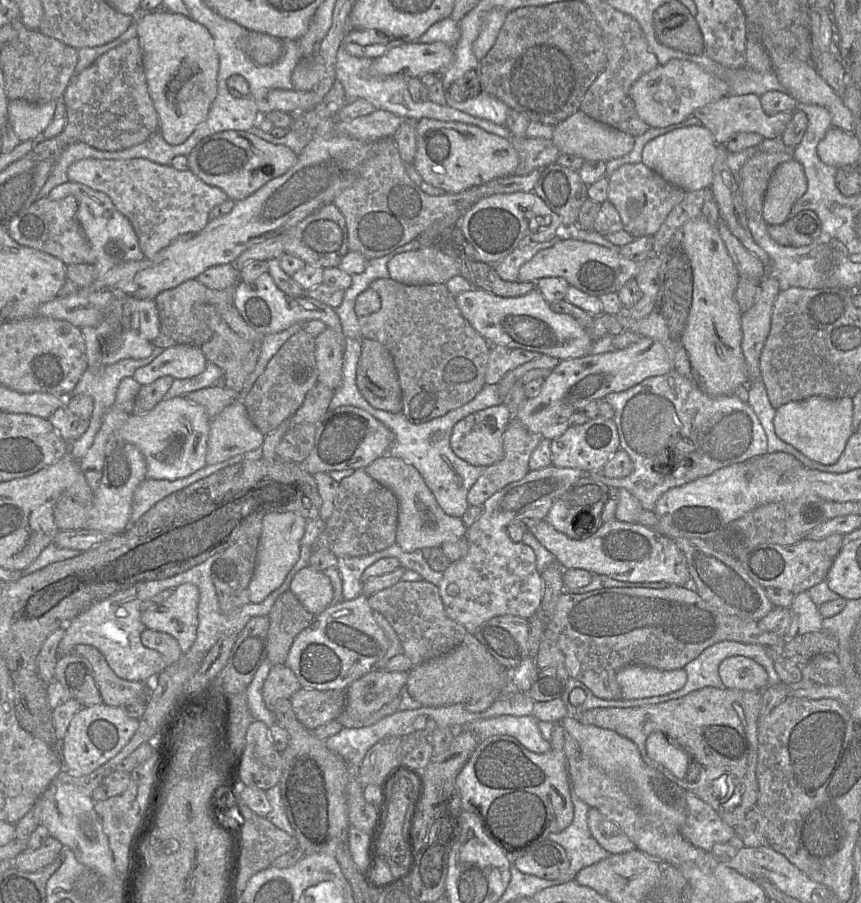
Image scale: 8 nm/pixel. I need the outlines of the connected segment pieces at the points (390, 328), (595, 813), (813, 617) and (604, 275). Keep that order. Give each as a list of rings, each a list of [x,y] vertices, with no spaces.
[[[379,278],[370,288],[381,298],[381,308],[359,317],[362,337],[377,340],[391,353],[402,390],[402,413],[414,424],[445,415],[471,401],[485,383],[491,344],[463,317],[446,284],[406,285],[391,278]]]
[[[590,808],[588,811],[588,826],[593,838],[611,855],[636,848],[621,828],[607,819],[596,808]]]
[[[808,591],[795,594],[789,609],[791,611],[791,623],[785,635],[786,640],[823,629],[824,618],[820,614],[819,606],[810,598]]]
[[[563,235],[552,246],[537,252],[524,263],[518,272],[520,282],[536,283],[545,277],[561,277],[570,286],[596,297],[617,292],[630,279],[635,278],[640,264],[621,256],[609,248],[577,240],[570,235]]]

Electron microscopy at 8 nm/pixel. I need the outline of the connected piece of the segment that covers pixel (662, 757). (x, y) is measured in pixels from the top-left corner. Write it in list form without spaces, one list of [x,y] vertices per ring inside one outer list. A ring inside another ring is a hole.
[[[655,731],[646,739],[646,751],[651,759],[664,765],[679,778],[686,777],[688,759],[683,750],[664,733]]]

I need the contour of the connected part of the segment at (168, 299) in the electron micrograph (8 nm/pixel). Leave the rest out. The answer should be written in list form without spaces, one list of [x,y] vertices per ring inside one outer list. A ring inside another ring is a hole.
[[[189,279],[180,285],[160,292],[155,298],[160,328],[153,341],[154,347],[166,349],[180,344],[200,347],[212,337],[212,330],[206,322],[205,307],[219,304],[233,305],[235,286],[223,290],[206,287],[197,279]]]

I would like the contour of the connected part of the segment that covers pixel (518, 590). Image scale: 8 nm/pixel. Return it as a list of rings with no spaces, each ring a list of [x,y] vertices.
[[[552,464],[542,469],[530,470],[524,478],[508,484],[484,502],[481,515],[467,528],[468,551],[466,555],[450,563],[443,572],[442,580],[438,585],[442,603],[449,618],[463,625],[468,633],[473,635],[481,624],[493,617],[513,615],[529,620],[540,609],[542,578],[536,568],[535,553],[522,541],[513,541],[507,533],[507,527],[517,520],[546,520],[549,509],[557,498],[586,475],[588,472],[580,469],[560,468]]]

